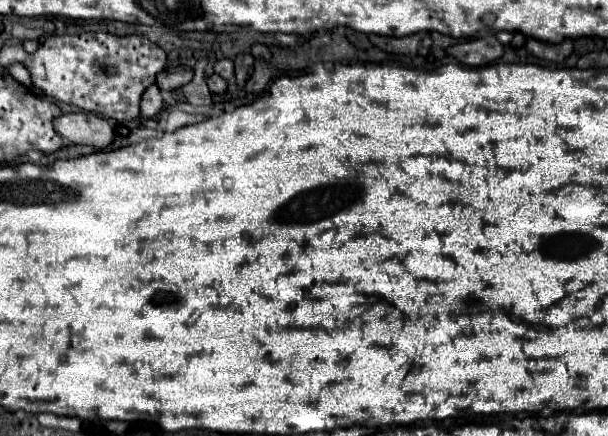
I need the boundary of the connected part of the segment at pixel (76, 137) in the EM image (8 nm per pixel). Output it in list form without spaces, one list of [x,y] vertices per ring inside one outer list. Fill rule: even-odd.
[[[65,113],[63,117],[55,119],[53,127],[71,143],[89,145],[95,149],[105,149],[113,143],[111,125],[95,113]]]

